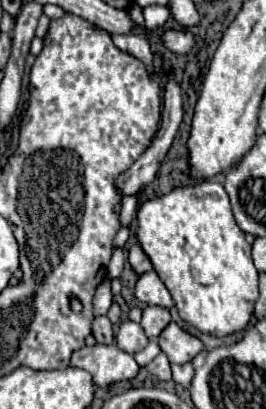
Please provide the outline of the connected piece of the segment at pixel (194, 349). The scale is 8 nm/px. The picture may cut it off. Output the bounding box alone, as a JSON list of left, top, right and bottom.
[159,322,203,364]

